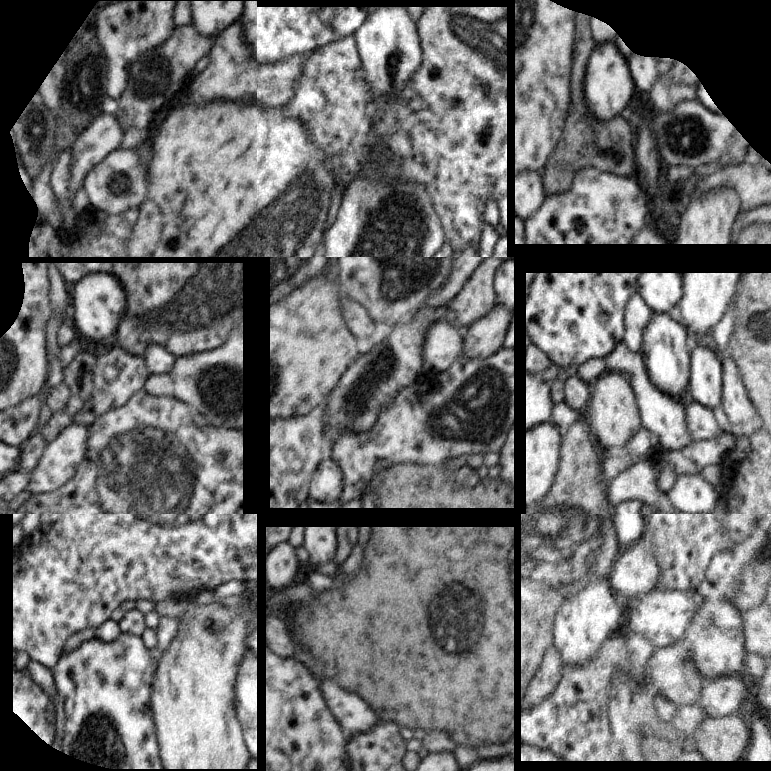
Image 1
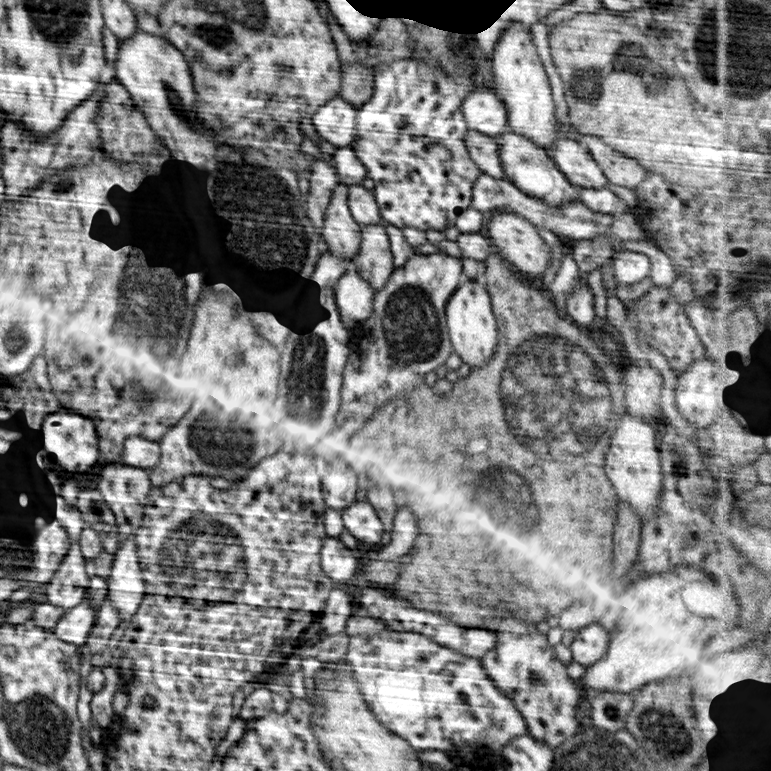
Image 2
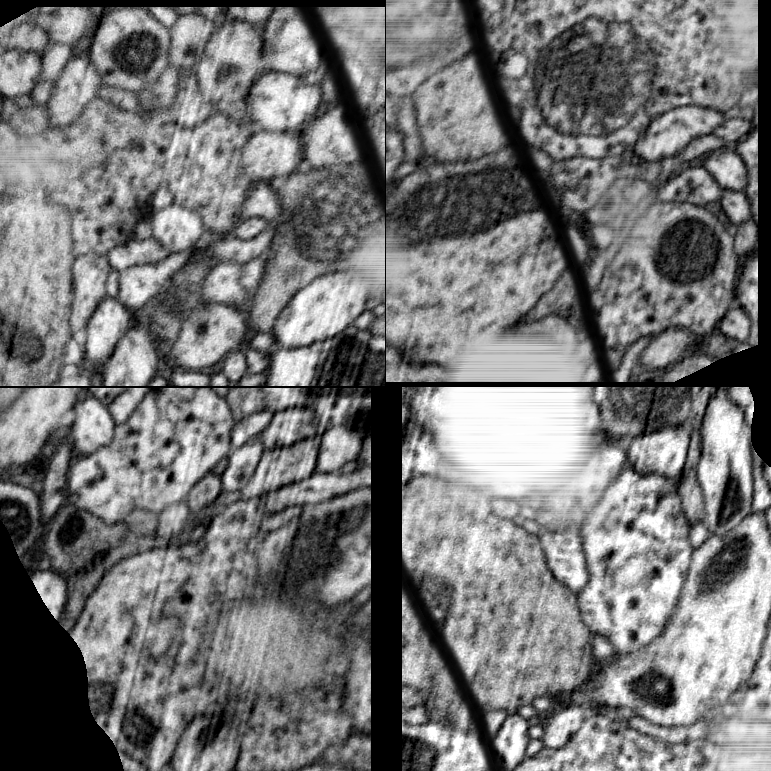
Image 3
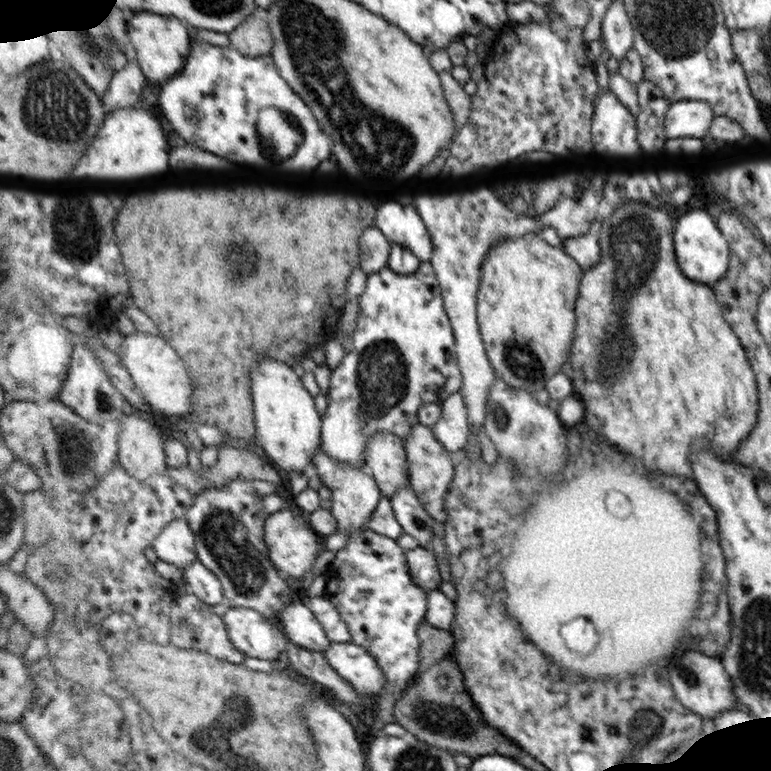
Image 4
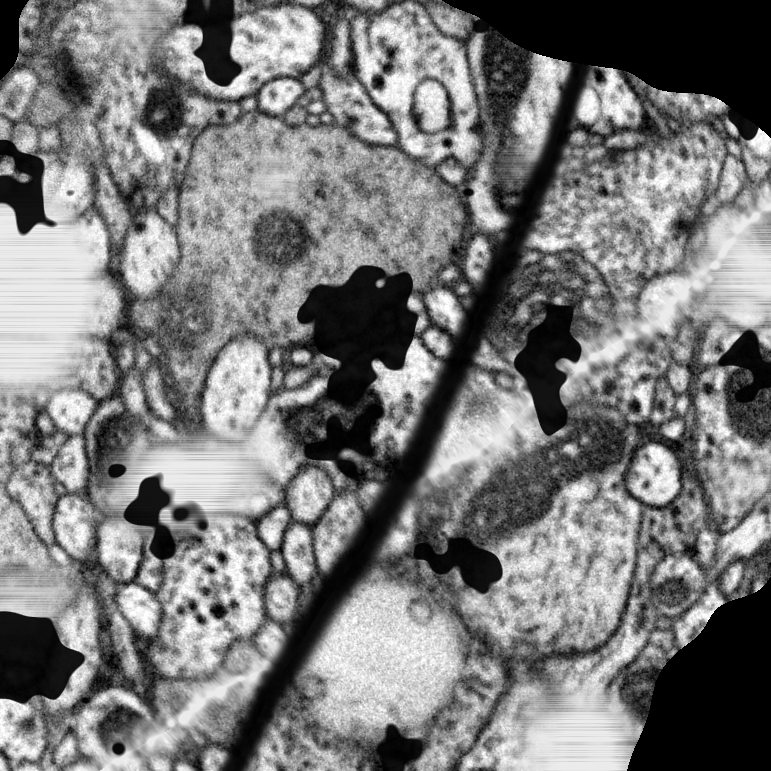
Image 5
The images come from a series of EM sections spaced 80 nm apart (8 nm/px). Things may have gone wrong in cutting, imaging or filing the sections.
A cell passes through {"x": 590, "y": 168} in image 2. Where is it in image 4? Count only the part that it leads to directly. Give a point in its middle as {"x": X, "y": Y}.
{"x": 257, "y": 637}

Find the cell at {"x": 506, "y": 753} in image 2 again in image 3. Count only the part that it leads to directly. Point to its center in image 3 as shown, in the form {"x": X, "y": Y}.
{"x": 663, "y": 451}

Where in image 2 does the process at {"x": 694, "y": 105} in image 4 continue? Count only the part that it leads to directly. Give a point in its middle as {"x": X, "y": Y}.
{"x": 76, "y": 625}

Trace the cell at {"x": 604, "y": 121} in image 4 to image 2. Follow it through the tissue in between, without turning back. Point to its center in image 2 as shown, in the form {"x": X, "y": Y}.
{"x": 126, "y": 588}

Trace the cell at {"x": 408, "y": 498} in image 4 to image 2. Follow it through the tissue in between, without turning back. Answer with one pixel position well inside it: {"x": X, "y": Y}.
{"x": 363, "y": 203}

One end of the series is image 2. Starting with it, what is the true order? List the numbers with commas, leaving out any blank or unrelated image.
2, 1, 3, 5, 4

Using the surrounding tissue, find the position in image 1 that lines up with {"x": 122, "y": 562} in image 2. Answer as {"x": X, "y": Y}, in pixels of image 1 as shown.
{"x": 77, "y": 434}

